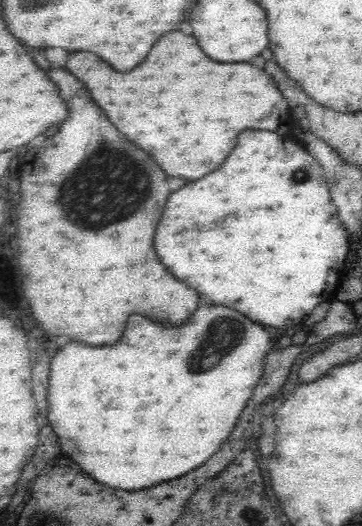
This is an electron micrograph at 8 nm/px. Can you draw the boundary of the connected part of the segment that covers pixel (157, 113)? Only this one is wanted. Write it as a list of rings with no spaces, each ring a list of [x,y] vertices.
[[[166,32],[152,46],[146,60],[124,74],[114,72],[96,54],[90,52],[68,54],[64,70],[68,70],[84,84],[84,88],[90,92],[90,98],[94,98],[94,104],[106,114],[110,124],[130,142],[134,142],[140,150],[150,154],[168,178],[182,178],[194,182],[210,174],[210,170],[216,170],[224,162],[226,154],[234,148],[236,136],[246,128],[269,130],[286,136],[296,125],[291,110],[288,110],[289,104],[286,104],[286,100],[278,92],[276,82],[264,70],[258,70],[252,64],[212,62],[200,50],[198,42],[190,36],[184,36],[182,32]]]

